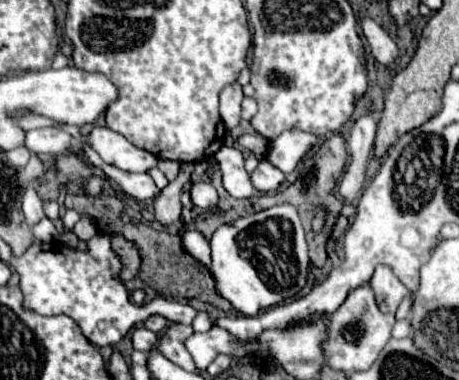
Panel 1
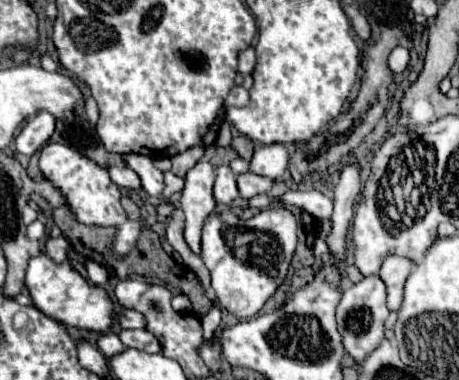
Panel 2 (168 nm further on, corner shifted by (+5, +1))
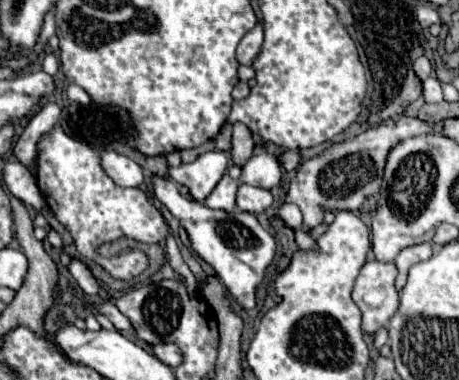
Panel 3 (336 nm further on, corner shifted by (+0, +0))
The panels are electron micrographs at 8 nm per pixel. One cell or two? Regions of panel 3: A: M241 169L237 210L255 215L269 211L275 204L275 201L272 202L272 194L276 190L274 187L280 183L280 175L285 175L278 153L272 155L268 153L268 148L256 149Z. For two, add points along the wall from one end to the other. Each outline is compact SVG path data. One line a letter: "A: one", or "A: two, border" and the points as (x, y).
A: two, border (241, 182), (262, 186), (273, 191)

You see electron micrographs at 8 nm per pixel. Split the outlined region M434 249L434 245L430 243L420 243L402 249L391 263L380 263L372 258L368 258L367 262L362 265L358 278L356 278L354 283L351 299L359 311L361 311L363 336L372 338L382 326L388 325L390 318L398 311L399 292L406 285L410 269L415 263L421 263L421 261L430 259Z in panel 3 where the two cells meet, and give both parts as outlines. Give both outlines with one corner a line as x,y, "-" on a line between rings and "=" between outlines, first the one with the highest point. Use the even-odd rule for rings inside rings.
420,243
411,247
406,247
394,258
393,264
397,269
397,279
395,280
396,292
401,292
406,285
409,271
415,263
421,263
432,257
434,245
430,243
=
372,258
362,265
358,278
354,283
351,293
352,302
361,311
361,330
363,336
372,338
382,326
388,325
390,318
399,306
399,292
395,289
395,280
397,279
397,269
393,262
380,263

